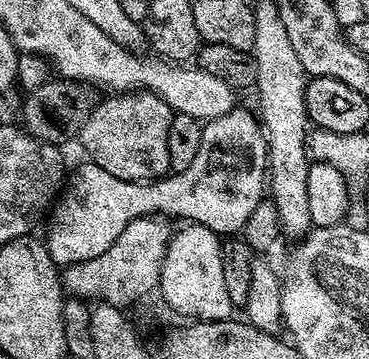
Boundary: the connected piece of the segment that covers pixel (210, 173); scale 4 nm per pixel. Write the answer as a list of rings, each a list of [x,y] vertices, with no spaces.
[[[240,109],[203,123],[198,156],[185,170],[150,182],[118,180],[91,160],[84,160],[73,174],[71,171],[46,222],[46,245],[57,267],[102,256],[135,218],[185,218],[185,223],[205,226],[219,236],[239,235],[250,220],[250,212],[265,197],[268,169],[268,139],[262,123],[253,111]]]

